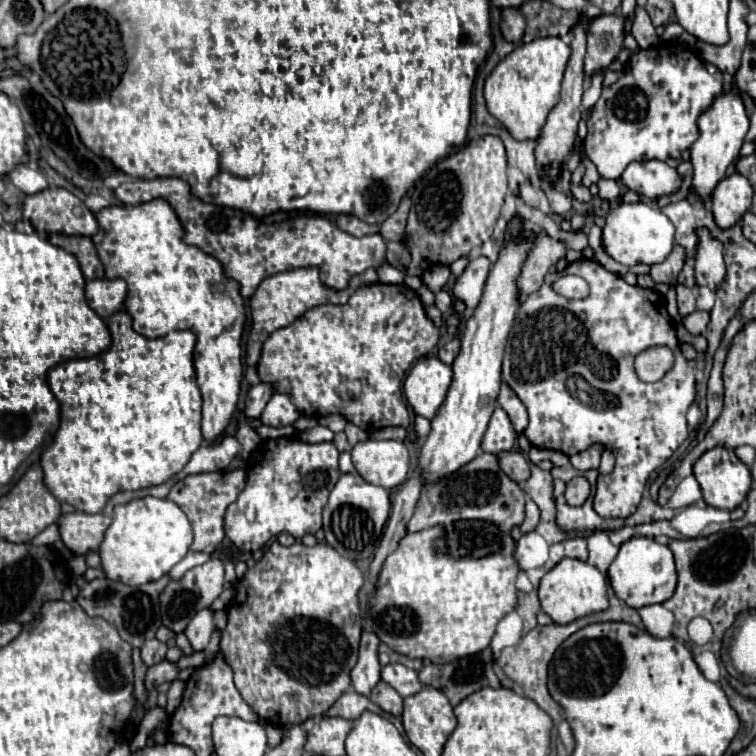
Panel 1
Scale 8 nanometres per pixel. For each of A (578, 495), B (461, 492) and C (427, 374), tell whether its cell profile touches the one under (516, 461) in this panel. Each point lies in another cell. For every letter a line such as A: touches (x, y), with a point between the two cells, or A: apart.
A: apart
B: touches (506, 473)
C: apart

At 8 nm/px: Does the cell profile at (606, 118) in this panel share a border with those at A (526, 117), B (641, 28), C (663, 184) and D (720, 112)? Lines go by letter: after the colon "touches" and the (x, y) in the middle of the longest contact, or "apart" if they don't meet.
A: apart
B: touches (650, 46)
C: touches (646, 160)
D: touches (698, 120)

